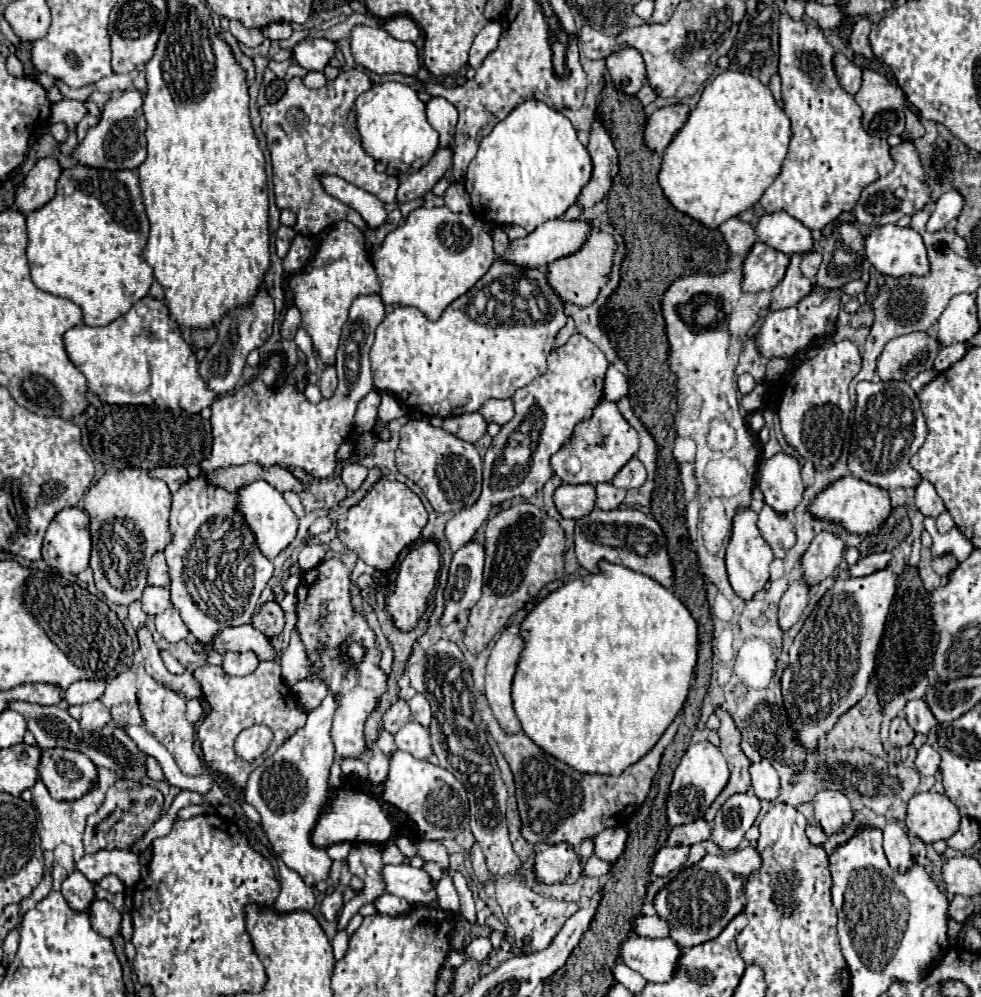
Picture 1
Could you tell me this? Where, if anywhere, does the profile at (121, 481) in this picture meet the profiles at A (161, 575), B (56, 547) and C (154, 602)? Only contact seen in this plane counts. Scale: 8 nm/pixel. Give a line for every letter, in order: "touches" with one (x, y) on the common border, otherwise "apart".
A: touches (149, 565)
B: touches (89, 535)
C: touches (143, 591)

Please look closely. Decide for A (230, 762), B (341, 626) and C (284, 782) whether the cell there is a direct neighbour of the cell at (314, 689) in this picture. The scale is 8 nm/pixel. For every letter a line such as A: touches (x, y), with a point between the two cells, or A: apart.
A: touches (297, 701)
B: touches (322, 680)
C: touches (319, 704)

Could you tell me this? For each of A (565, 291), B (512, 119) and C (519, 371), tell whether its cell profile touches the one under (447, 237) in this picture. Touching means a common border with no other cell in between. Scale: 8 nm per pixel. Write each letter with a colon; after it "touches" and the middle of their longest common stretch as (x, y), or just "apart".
A: apart
B: touches (477, 217)
C: touches (424, 313)

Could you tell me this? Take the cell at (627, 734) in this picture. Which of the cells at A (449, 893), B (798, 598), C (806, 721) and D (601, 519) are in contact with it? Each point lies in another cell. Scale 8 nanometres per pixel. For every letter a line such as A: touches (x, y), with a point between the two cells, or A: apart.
A: apart
B: apart
C: apart
D: touches (633, 571)

